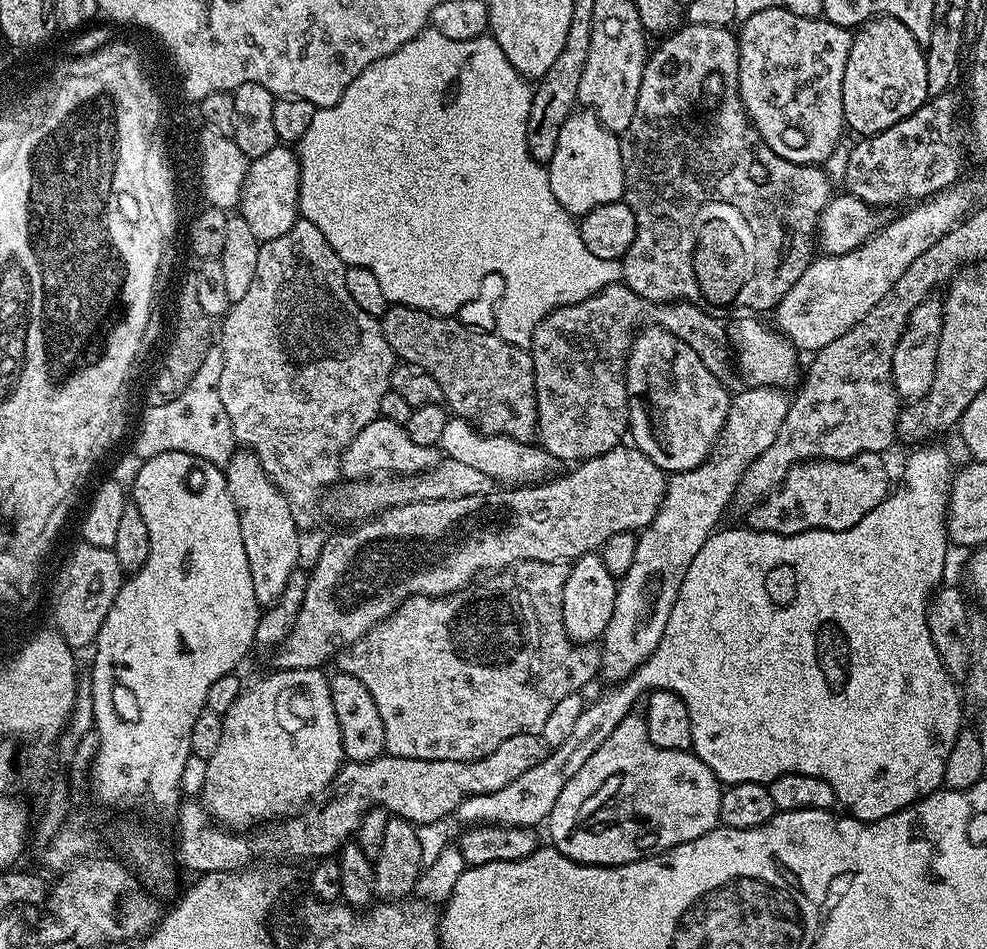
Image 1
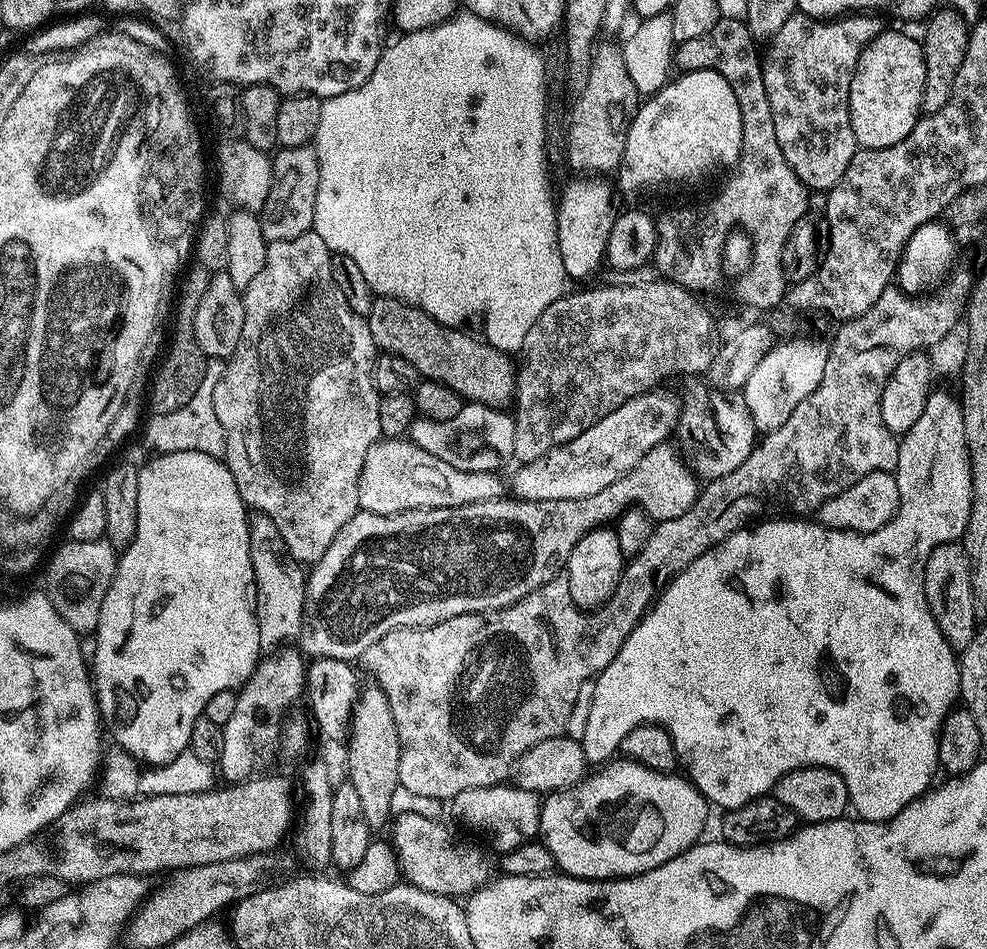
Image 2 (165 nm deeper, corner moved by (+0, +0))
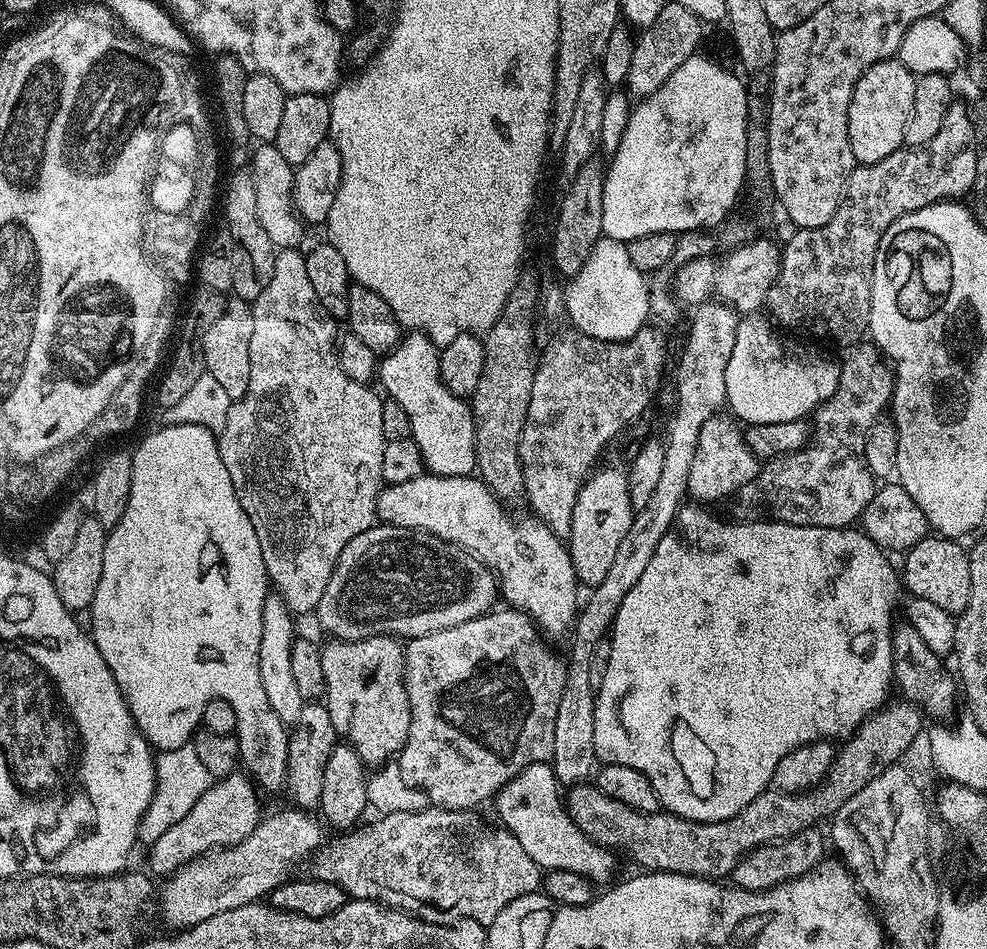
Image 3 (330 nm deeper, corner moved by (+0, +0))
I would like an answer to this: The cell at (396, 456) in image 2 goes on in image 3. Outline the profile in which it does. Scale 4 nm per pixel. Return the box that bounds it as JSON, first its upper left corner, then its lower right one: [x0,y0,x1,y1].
[376,474,578,637]

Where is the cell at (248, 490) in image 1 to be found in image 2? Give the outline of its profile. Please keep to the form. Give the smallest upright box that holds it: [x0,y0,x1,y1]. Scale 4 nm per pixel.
[248,514,305,654]

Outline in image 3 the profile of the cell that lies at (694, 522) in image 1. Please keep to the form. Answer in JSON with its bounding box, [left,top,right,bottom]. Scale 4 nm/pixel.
[726,311,842,424]

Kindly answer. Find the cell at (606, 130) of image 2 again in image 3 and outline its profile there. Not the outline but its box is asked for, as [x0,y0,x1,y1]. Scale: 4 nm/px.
[552,159,606,278]

